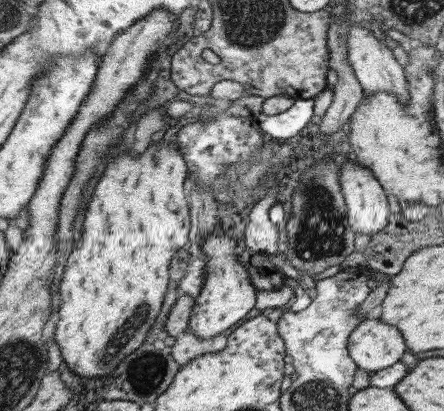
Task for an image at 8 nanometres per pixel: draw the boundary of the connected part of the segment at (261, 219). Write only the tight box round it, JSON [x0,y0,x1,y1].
[243,182,281,255]

